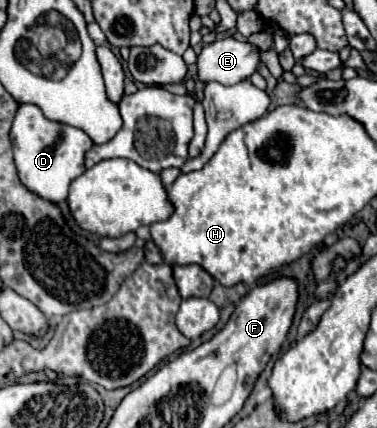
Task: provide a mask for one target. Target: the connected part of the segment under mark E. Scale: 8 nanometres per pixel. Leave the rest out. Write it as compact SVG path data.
M220 38L210 46L204 46L198 54L198 80L204 84L216 80L224 86L232 86L254 74L258 62L260 54L254 44L238 42L234 38Z

